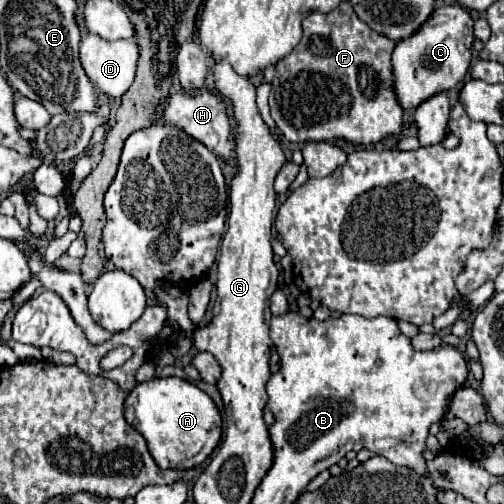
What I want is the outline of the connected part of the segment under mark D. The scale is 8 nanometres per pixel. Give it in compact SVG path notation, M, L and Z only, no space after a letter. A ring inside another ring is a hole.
M86 35L80 41L80 63L88 79L96 85L98 93L108 95L110 99L122 97L134 81L136 73L136 59L138 59L138 45L134 39L118 39L118 41L104 41L98 35Z

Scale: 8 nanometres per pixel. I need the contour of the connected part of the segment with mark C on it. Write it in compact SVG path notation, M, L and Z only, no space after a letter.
M462 5L436 7L428 21L408 39L400 41L392 53L394 67L394 87L400 105L404 107L404 119L408 121L408 111L426 101L428 97L452 89L464 79L470 67L470 47L474 41L474 21Z

